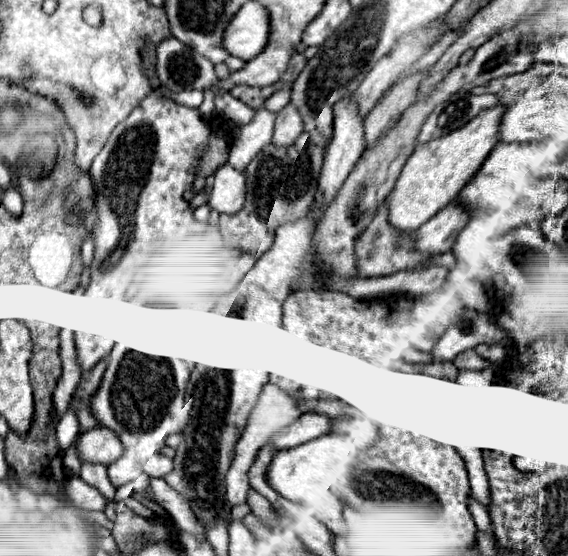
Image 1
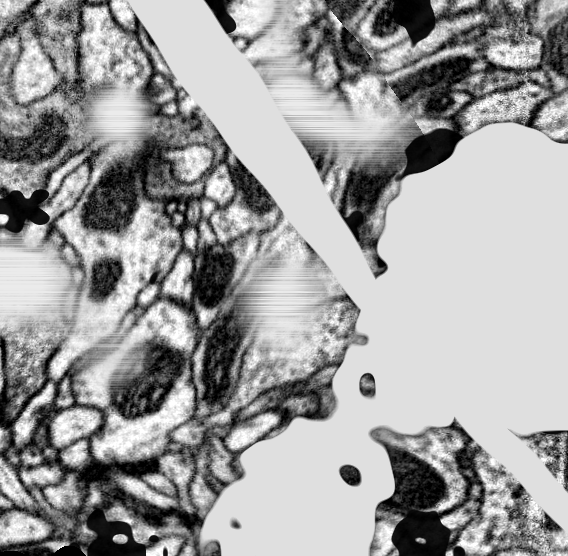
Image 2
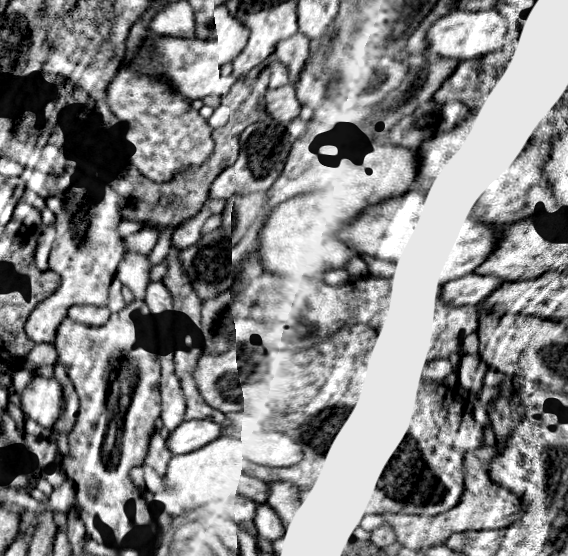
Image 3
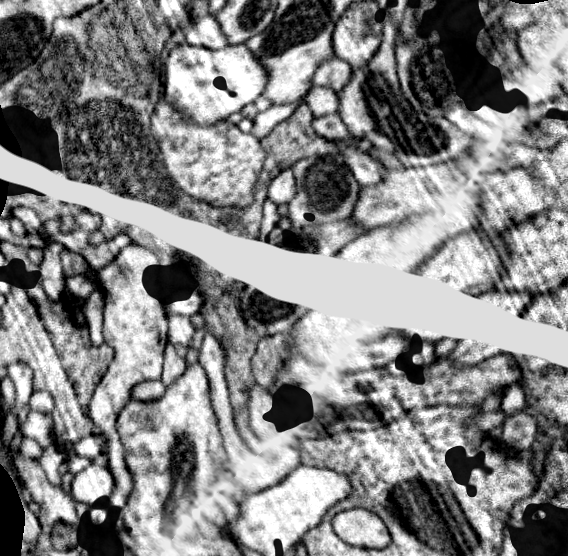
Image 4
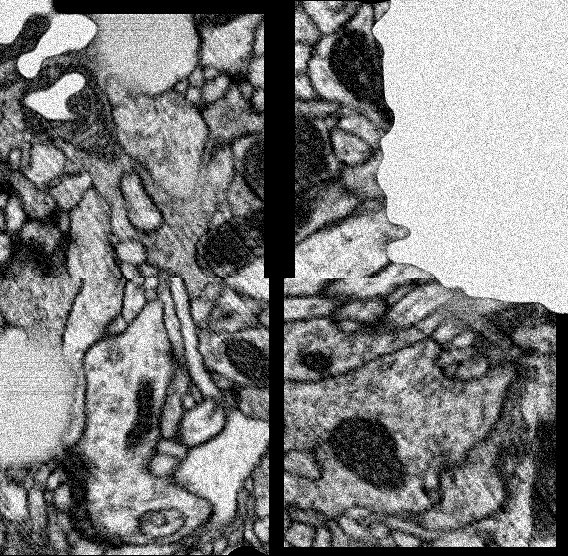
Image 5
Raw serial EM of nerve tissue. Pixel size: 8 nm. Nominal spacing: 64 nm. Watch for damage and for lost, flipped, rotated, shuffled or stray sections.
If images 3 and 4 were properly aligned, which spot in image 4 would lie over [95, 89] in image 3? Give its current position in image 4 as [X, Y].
[142, 117]

